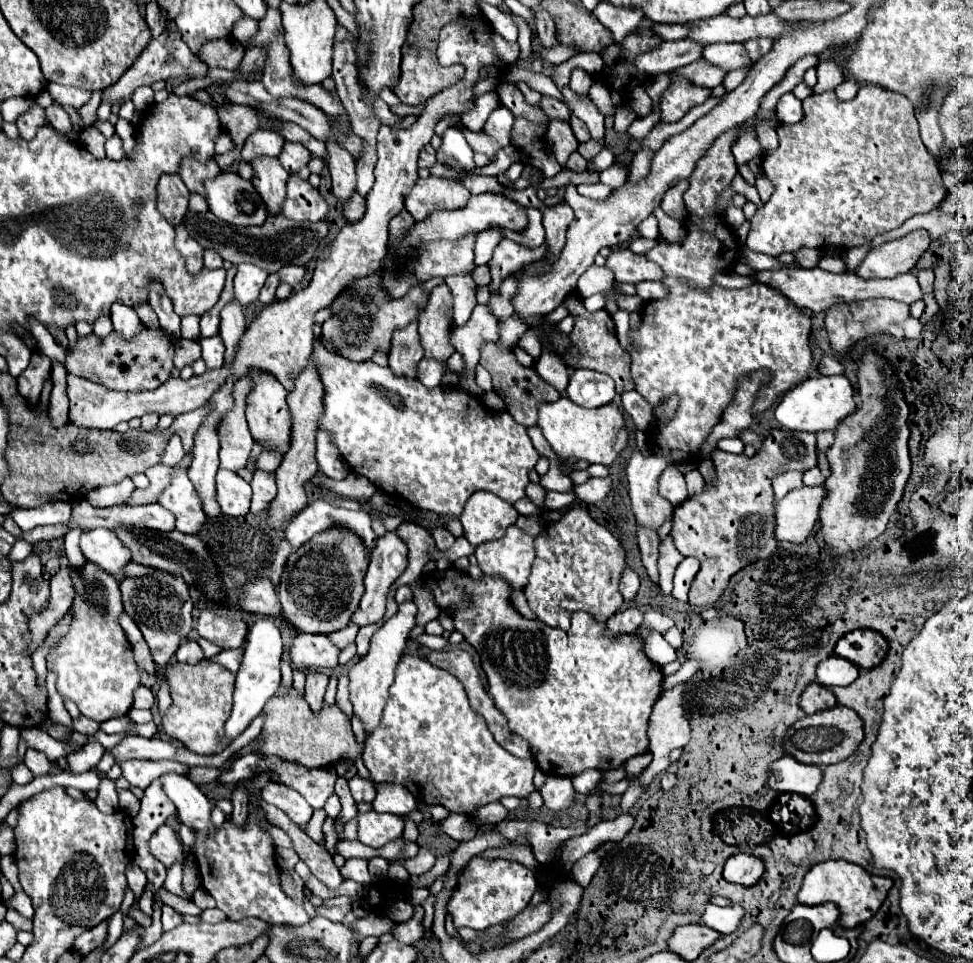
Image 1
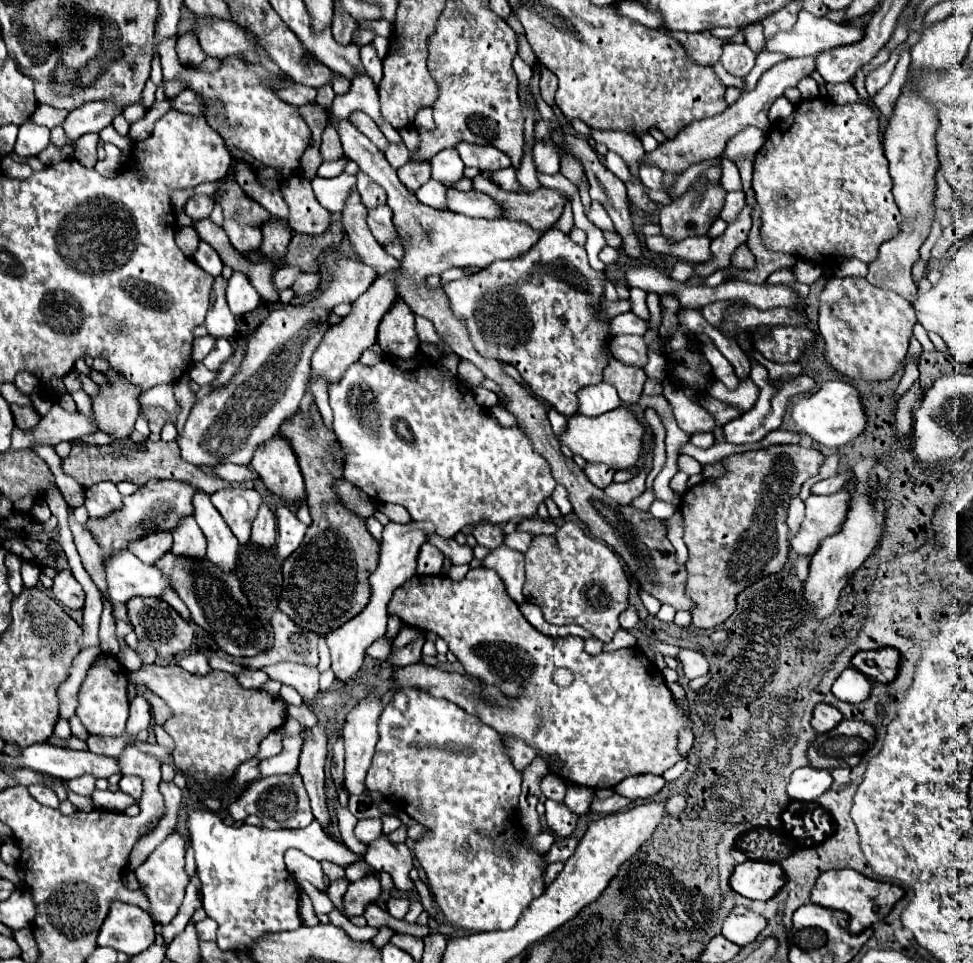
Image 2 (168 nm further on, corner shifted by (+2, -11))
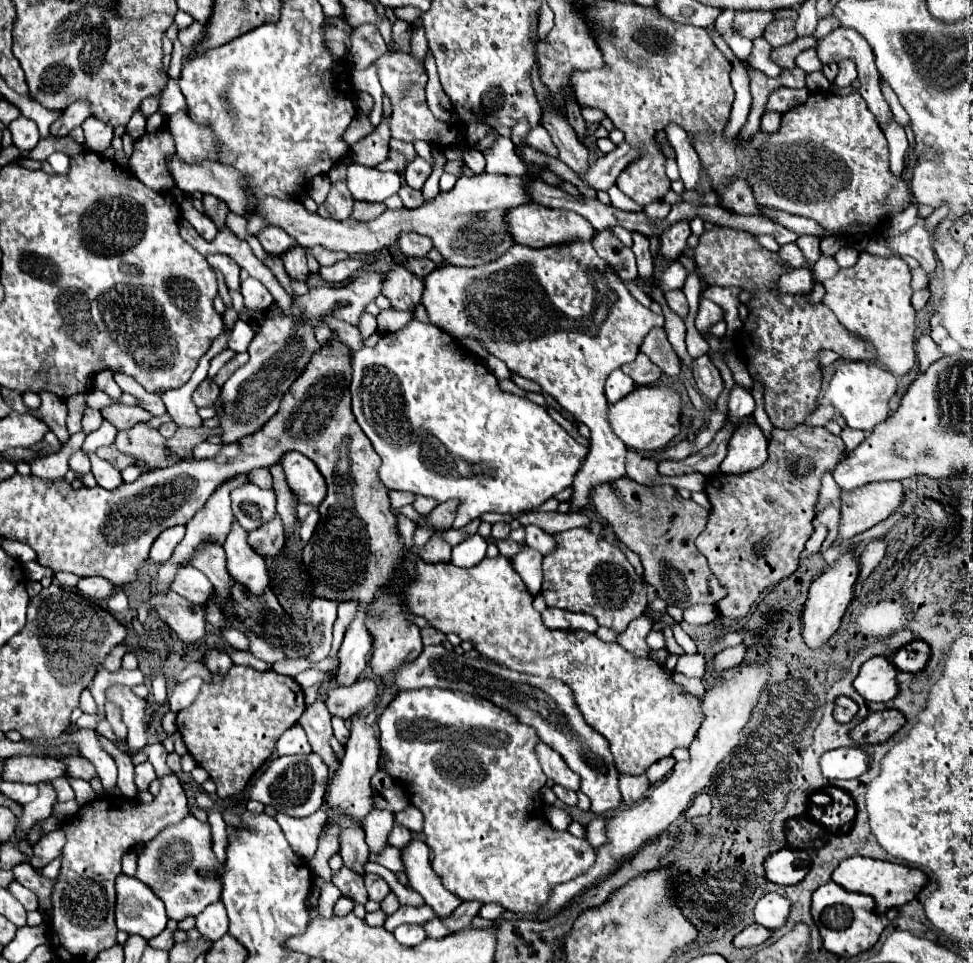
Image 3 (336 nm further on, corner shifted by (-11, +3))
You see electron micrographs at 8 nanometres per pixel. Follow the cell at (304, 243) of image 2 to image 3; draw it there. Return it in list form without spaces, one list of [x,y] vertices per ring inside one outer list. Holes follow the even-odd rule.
[[[354,202],[352,218],[360,220],[360,222],[368,222],[368,220],[378,218],[384,210],[386,210],[384,204],[374,204],[374,202]]]

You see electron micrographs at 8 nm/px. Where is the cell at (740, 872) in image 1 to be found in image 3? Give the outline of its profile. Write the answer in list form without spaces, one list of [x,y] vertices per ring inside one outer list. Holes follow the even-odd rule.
[[[778,850],[766,858],[766,878],[776,884],[798,884],[810,870],[810,856],[804,850]]]

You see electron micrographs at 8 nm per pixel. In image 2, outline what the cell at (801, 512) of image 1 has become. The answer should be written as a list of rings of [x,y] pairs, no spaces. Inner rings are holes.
[[[841,490],[829,496],[809,496],[805,500],[805,520],[797,534],[789,538],[791,550],[797,554],[813,554],[817,544],[841,528],[849,504],[849,492]]]

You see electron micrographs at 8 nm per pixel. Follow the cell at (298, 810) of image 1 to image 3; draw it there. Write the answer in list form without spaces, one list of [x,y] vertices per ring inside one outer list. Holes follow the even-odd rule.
[[[302,754],[302,756],[280,756],[270,762],[268,770],[254,782],[250,790],[250,798],[258,800],[262,804],[274,806],[278,812],[284,812],[288,816],[304,818],[314,814],[324,800],[328,784],[328,766],[318,754]]]

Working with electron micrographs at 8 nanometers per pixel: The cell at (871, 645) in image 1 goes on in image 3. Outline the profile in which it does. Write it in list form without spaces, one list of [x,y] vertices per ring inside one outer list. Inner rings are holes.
[[[914,640],[914,642],[902,646],[892,658],[892,662],[898,670],[914,672],[914,674],[924,670],[928,660],[930,660],[930,646],[922,640]]]

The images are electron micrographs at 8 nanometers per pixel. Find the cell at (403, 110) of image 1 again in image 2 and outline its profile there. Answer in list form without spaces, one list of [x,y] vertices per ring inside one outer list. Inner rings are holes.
[[[359,74],[357,78],[351,80],[351,90],[345,96],[335,96],[335,100],[333,100],[335,116],[349,118],[349,114],[355,110],[369,114],[387,140],[393,140],[393,142],[401,140],[399,132],[383,118],[383,114],[379,110],[379,94],[377,94],[377,88],[375,88],[371,76],[363,74],[363,78],[361,78],[361,74]]]

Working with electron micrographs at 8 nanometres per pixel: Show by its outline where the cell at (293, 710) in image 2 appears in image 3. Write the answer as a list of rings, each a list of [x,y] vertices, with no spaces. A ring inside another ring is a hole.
[[[332,716],[331,724],[334,732],[334,736],[338,738],[338,742],[344,746],[348,742],[350,736],[350,730],[345,726],[344,721],[337,716]]]

